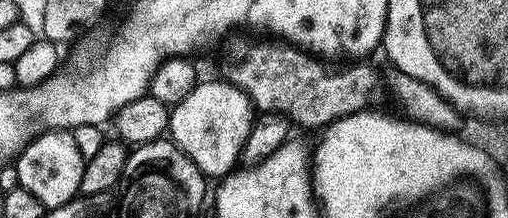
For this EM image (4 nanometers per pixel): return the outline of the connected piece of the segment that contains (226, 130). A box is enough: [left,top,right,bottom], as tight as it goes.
[170,80,254,176]

